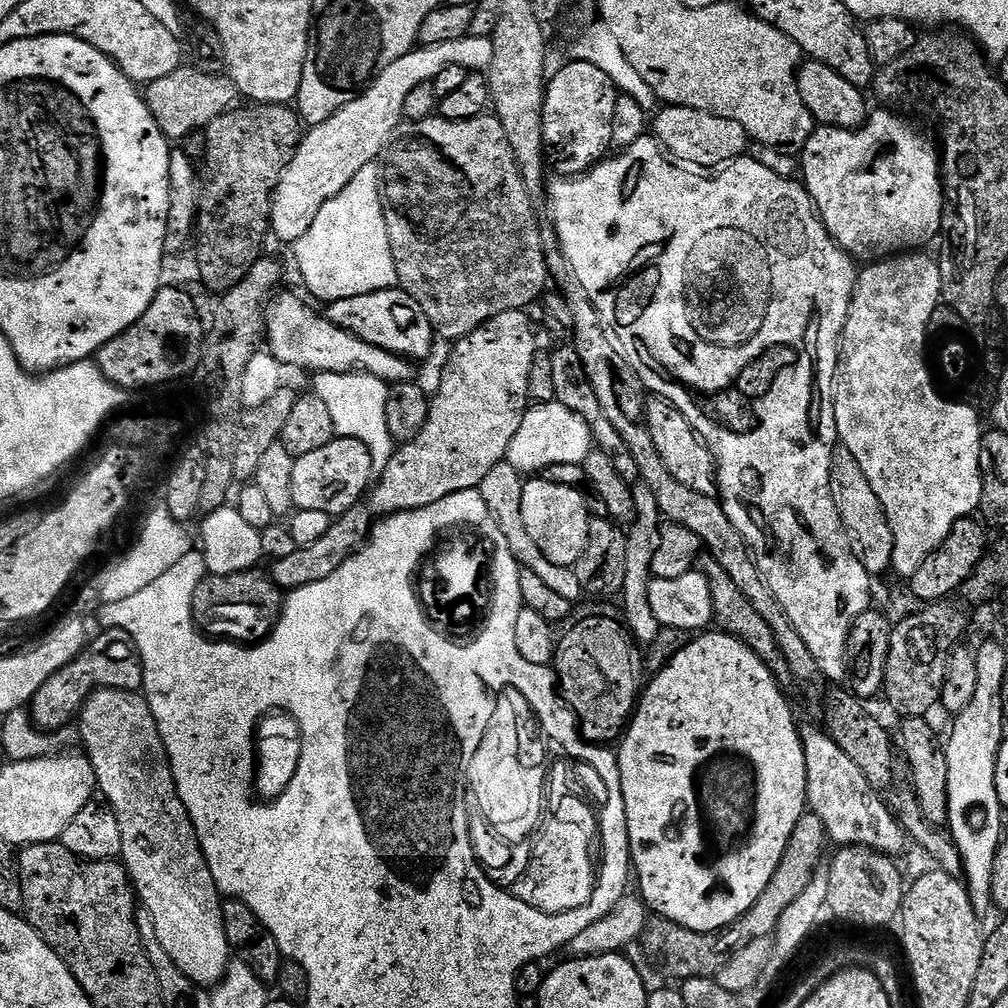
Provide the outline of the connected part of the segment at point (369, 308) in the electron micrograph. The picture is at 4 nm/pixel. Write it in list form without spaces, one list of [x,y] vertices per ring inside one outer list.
[[[399,286],[384,288],[380,292],[370,294],[358,294],[354,298],[334,300],[327,308],[326,319],[331,324],[345,328],[374,346],[385,348],[387,352],[394,352],[413,362],[426,359],[432,352],[432,340],[434,341],[432,319],[428,317],[424,307]]]

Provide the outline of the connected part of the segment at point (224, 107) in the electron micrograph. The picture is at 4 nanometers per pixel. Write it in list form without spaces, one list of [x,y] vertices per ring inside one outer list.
[[[181,66],[175,74],[175,79],[184,80],[184,84],[176,84],[171,88],[171,83],[157,82],[150,88],[152,116],[160,131],[172,142],[180,142],[183,136],[188,136],[199,128],[200,131],[207,129],[208,124],[214,122],[214,118],[233,107],[232,99],[237,99],[238,96],[236,89],[232,87],[232,81],[223,75],[215,76],[212,72],[199,72],[196,68],[188,67]]]

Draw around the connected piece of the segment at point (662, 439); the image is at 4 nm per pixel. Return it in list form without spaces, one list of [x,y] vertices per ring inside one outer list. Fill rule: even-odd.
[[[652,394],[644,405],[644,419],[648,422],[650,434],[666,470],[682,486],[694,490],[703,496],[715,497],[718,492],[718,469],[712,452],[704,444],[704,439],[696,433],[694,426],[668,400]]]

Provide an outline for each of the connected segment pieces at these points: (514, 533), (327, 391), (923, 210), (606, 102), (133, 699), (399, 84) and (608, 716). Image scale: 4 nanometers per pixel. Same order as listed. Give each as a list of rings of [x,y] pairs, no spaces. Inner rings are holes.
[[[502,462],[498,466],[494,466],[494,470],[490,470],[490,474],[486,474],[486,478],[480,483],[478,491],[482,494],[482,498],[486,498],[486,506],[495,516],[497,524],[504,531],[504,537],[508,543],[508,548],[512,551],[513,556],[527,571],[537,575],[542,584],[550,590],[561,595],[573,602],[581,599],[580,583],[572,568],[563,568],[562,566],[554,566],[554,562],[550,562],[536,546],[534,542],[530,542],[530,536],[526,534],[526,530],[522,526],[522,490],[524,489],[525,477],[518,470],[514,470],[514,466],[510,466],[506,462]]]
[[[321,372],[315,380],[314,394],[326,402],[330,418],[334,418],[336,436],[362,442],[372,455],[373,465],[383,470],[398,447],[388,425],[389,385],[369,372]]]
[[[873,111],[860,128],[817,127],[802,145],[802,152],[798,158],[802,183],[829,236],[845,253],[853,257],[891,258],[923,249],[923,244],[941,235],[946,211],[941,157],[928,149],[923,131],[898,113]]]
[[[572,60],[547,81],[544,90],[543,138],[545,155],[559,171],[571,178],[584,175],[605,159],[612,146],[612,120],[619,93],[598,66]]]
[[[101,688],[84,703],[78,717],[79,724],[80,736],[88,747],[86,755],[96,770],[99,795],[104,795],[112,803],[112,812],[116,815],[114,824],[120,830],[119,859],[128,870],[128,879],[138,893],[143,911],[144,908],[148,911],[145,912],[147,919],[152,921],[162,950],[170,954],[174,966],[178,966],[193,985],[219,984],[230,963],[230,945],[221,908],[222,894],[216,889],[208,864],[200,852],[192,819],[176,793],[172,770],[164,754],[164,743],[160,741],[160,731],[147,699],[132,690]]]
[[[466,35],[461,40],[447,40],[441,44],[425,44],[413,47],[411,52],[400,56],[394,62],[383,65],[374,79],[346,106],[342,106],[330,118],[315,125],[308,137],[299,141],[291,162],[282,170],[278,208],[280,220],[288,224],[300,216],[300,204],[292,200],[296,192],[312,197],[308,200],[309,213],[315,214],[327,200],[335,200],[345,191],[344,187],[371,162],[385,151],[393,133],[402,123],[406,94],[414,86],[435,81],[447,68],[457,64],[464,70],[488,70],[492,67],[495,46],[491,39]]]
[[[588,616],[585,620],[580,620],[564,637],[559,637],[558,643],[555,645],[555,659],[554,659],[554,671],[558,681],[558,687],[560,689],[560,696],[563,700],[569,701],[569,707],[573,713],[578,717],[578,722],[581,726],[581,731],[585,736],[585,739],[589,743],[606,744],[615,741],[619,734],[625,729],[625,726],[629,723],[631,716],[635,713],[635,709],[638,704],[638,697],[642,692],[642,680],[640,684],[640,652],[635,640],[632,638],[632,633],[628,631],[627,627],[619,619],[615,620],[612,616]]]

